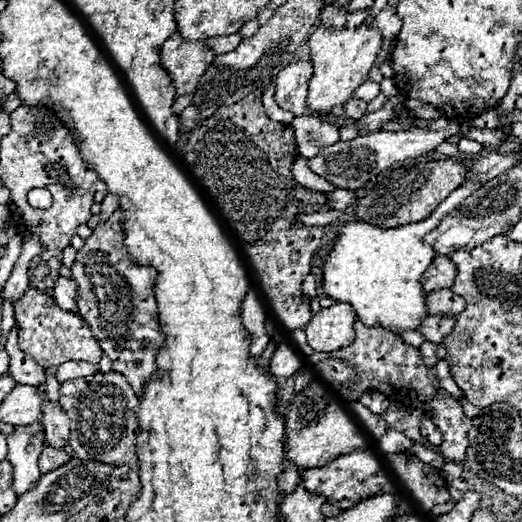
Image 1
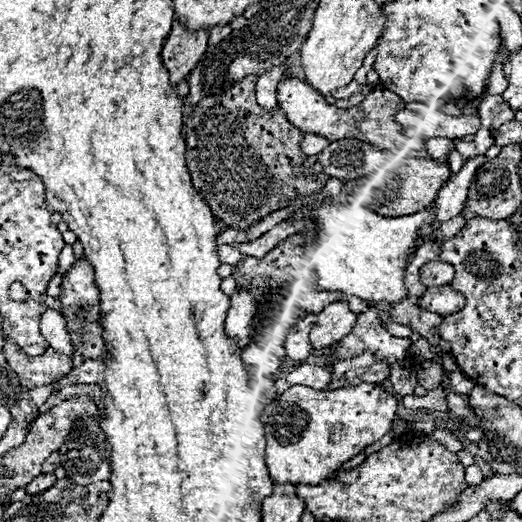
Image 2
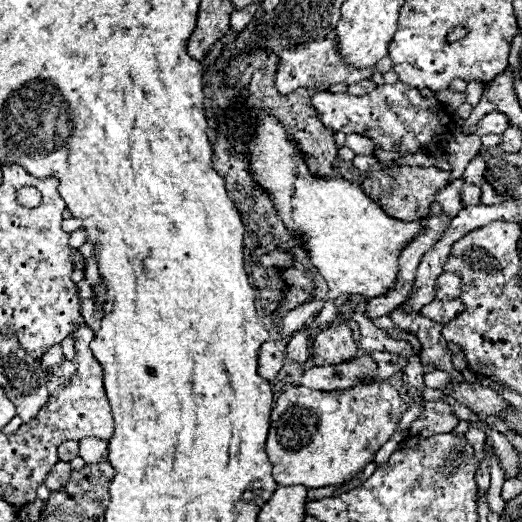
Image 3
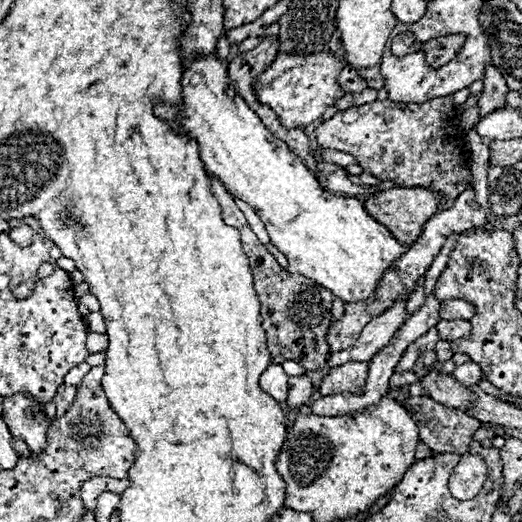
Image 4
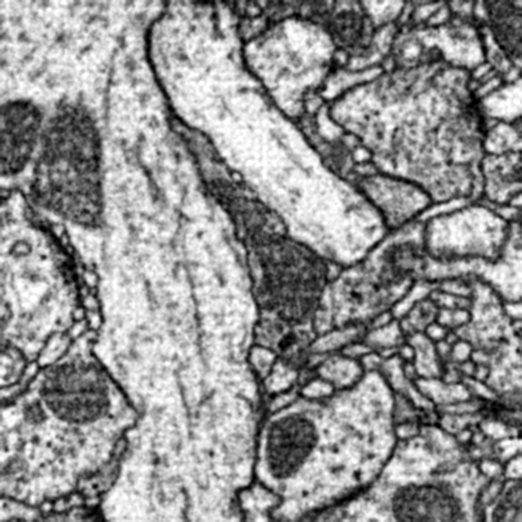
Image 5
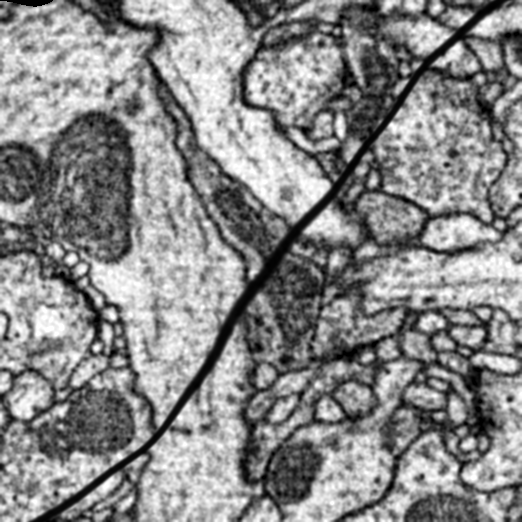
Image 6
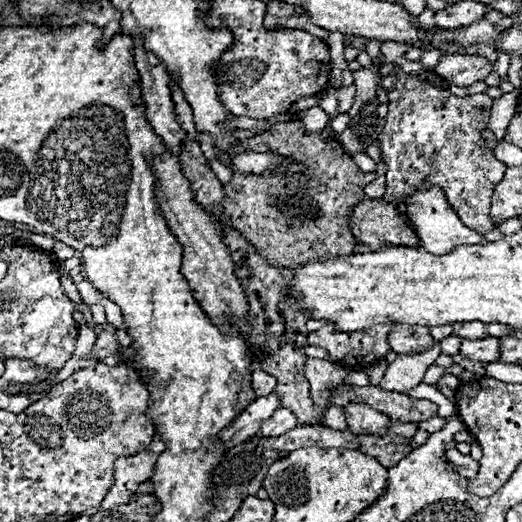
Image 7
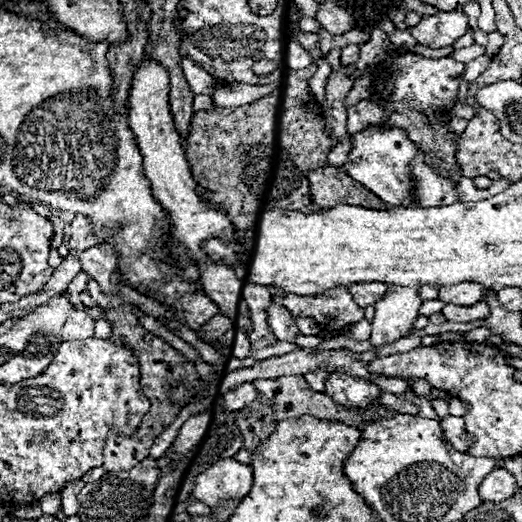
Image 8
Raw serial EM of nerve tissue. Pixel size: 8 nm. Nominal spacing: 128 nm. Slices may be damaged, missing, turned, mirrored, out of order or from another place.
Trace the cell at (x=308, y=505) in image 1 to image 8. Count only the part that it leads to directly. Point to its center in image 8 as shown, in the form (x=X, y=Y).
(x=229, y=479)

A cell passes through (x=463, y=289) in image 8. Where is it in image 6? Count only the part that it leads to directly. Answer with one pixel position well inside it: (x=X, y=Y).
(x=456, y=317)

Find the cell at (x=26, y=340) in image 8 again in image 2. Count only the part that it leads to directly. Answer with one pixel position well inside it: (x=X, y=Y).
(x=1, y=382)

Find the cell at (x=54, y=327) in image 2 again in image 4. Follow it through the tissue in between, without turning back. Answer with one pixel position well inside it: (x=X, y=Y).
(x=41, y=498)

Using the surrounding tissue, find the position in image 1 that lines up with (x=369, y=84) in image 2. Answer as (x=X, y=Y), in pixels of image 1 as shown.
(x=382, y=82)

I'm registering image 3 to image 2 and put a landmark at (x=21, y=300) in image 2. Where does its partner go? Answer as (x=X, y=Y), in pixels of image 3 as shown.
(x=36, y=286)

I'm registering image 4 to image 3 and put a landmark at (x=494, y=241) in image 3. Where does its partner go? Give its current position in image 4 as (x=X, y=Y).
(x=498, y=254)

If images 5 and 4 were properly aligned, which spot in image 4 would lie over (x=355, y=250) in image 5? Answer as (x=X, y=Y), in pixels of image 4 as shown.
(x=360, y=271)

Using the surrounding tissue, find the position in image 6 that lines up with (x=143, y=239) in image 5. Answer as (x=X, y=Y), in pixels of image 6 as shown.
(x=165, y=270)

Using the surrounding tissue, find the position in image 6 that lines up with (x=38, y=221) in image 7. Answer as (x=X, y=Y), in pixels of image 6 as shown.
(x=44, y=227)

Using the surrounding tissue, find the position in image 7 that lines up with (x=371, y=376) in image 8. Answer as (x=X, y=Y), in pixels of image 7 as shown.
(x=395, y=414)

